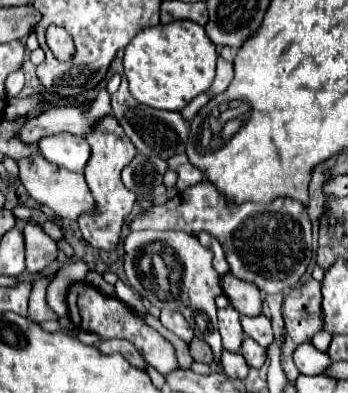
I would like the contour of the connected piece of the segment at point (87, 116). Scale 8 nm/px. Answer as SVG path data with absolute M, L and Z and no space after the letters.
M102 89L88 111L66 107L66 109L50 109L42 115L28 117L26 125L20 131L20 137L24 143L38 143L42 137L56 133L72 133L78 137L86 137L94 129L94 125L110 113L112 113L110 95L106 89Z

